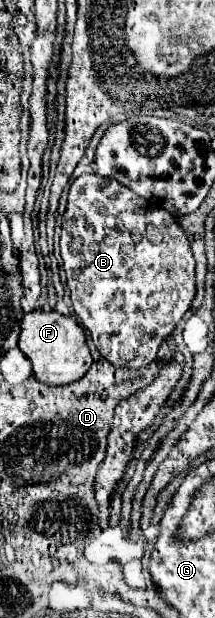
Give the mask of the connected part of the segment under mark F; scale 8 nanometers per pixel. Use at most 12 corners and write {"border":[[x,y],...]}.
{"border":[[26,313],[18,347],[36,379],[74,383],[92,365],[84,329]]}

